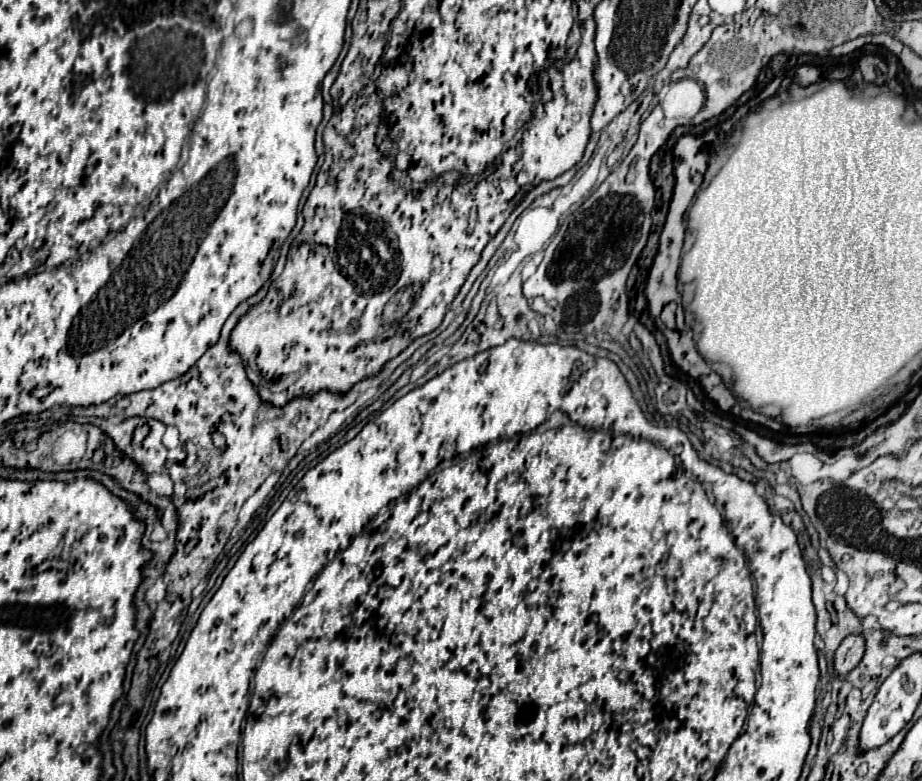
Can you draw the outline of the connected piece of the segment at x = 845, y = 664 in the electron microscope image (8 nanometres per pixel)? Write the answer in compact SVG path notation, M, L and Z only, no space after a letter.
M850 634L842 640L842 644L838 646L836 654L834 654L834 668L840 676L846 676L846 672L850 672L852 668L858 666L858 662L862 660L866 650L866 640L860 634Z

